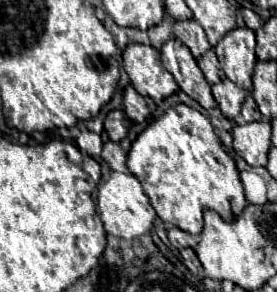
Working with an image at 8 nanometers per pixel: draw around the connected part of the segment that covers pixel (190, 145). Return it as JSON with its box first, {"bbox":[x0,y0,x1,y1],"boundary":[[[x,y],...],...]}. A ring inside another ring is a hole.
{"bbox":[126,103,248,235],"boundary":[[[184,103],[170,107],[132,141],[126,167],[142,183],[156,215],[192,235],[202,231],[204,209],[214,209],[220,217],[232,221],[248,205],[236,163],[224,151],[208,117]]]}

